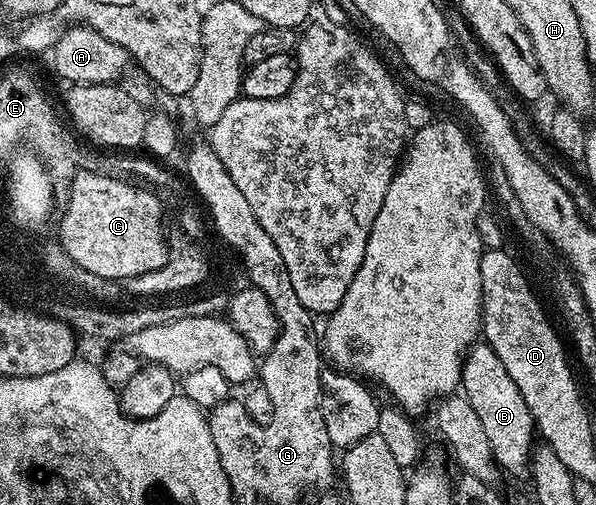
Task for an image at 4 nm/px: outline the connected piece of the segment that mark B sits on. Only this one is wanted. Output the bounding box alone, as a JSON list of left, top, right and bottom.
[460,342,536,477]

